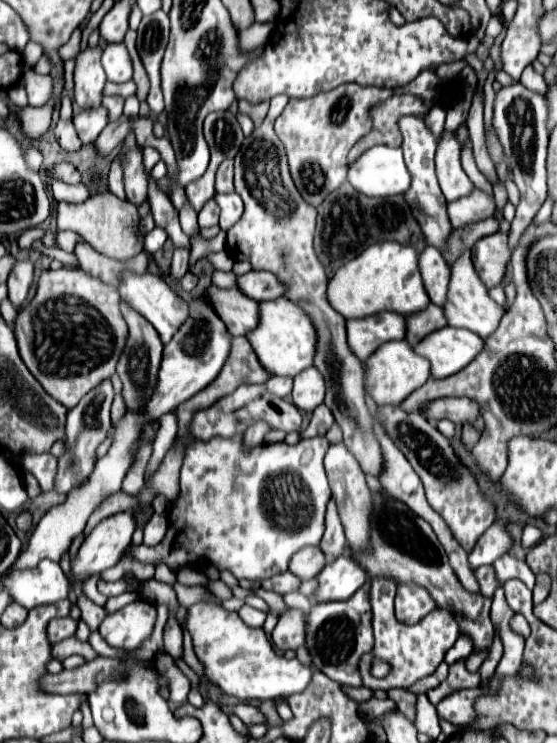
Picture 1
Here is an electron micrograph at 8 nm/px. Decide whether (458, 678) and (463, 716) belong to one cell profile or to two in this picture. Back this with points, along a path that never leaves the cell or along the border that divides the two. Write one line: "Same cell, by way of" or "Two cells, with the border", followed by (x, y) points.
Two cells, with the border (437, 707), (438, 704), (443, 699), (445, 699), (445, 697), (448, 697), (451, 693), (454, 693), (459, 689), (480, 686)

